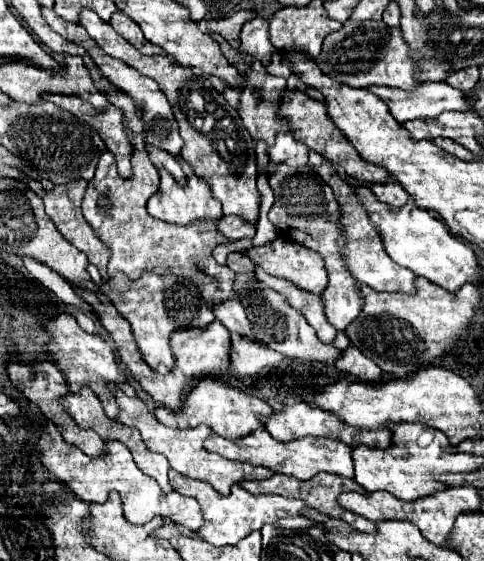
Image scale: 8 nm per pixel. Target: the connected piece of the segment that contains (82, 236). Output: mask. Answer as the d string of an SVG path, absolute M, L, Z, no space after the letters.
M81 180L81 182L69 182L69 184L63 184L63 186L55 186L51 192L43 192L41 198L43 198L43 202L45 202L45 212L47 212L47 216L55 222L55 226L59 228L59 232L61 232L77 250L81 250L83 254L87 254L89 262L99 268L103 282L107 282L107 280L109 280L109 276L107 276L107 262L109 262L111 252L109 252L109 248L93 234L91 226L87 224L87 220L85 220L83 214L81 214L81 198L83 198L85 188L87 188L87 182L83 182L83 180Z

